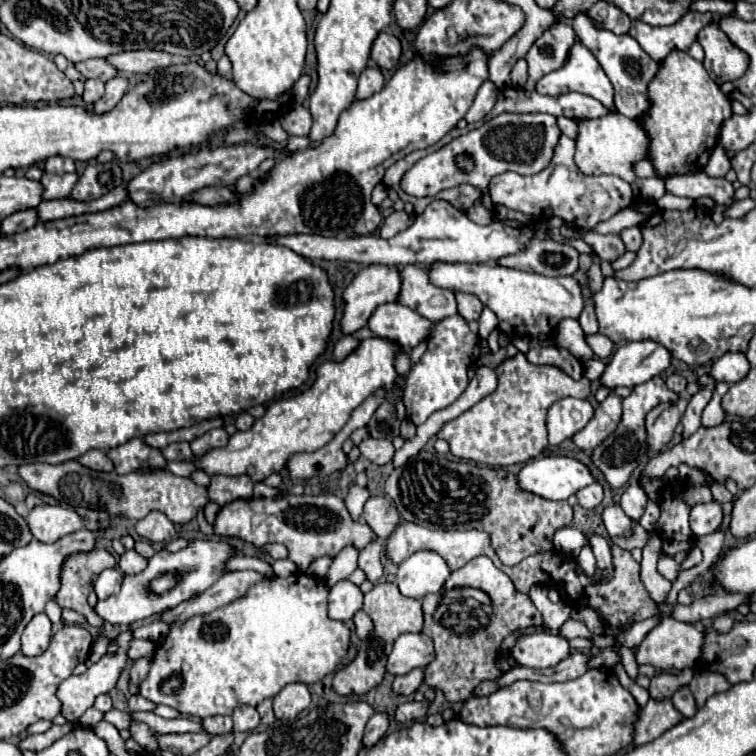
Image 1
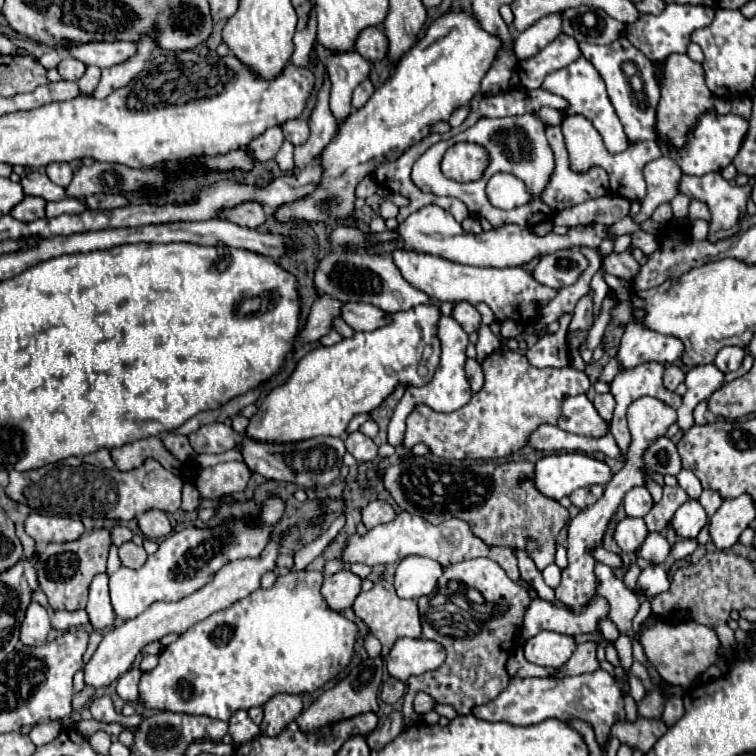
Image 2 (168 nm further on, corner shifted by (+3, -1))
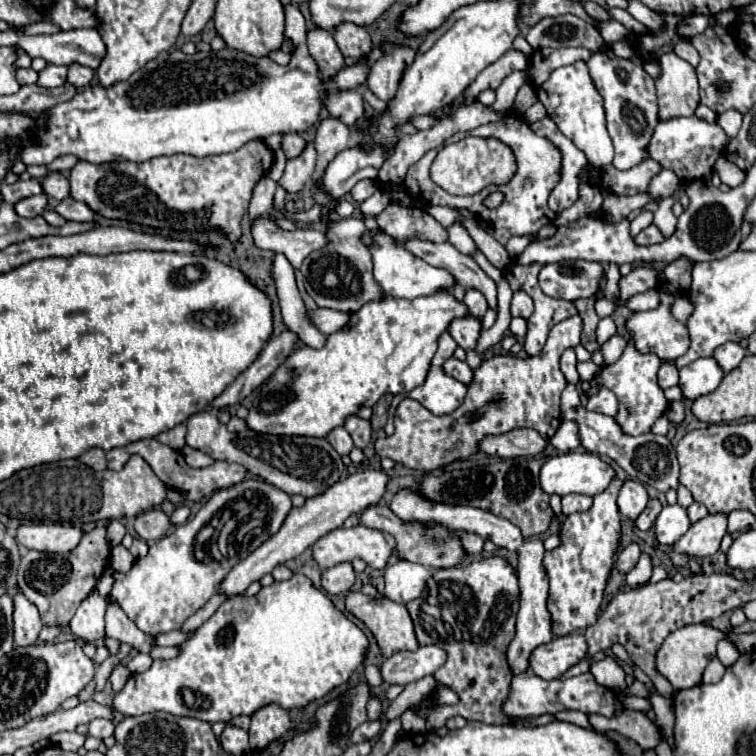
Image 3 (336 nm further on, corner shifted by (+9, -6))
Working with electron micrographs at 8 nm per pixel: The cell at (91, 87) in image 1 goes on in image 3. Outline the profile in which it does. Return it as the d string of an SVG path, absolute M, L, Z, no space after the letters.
M71 64L67 70L69 70L69 72L67 72L67 82L73 84L75 88L85 88L85 86L89 86L89 82L91 82L93 76L95 76L95 70L93 70L93 68L87 68L87 66L83 66L83 64Z

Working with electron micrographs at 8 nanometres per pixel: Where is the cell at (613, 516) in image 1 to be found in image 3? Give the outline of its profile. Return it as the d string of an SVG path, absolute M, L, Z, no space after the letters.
M629 544L627 548L623 548L623 550L619 552L619 558L617 558L617 566L615 566L615 568L617 568L621 574L627 574L629 570L635 568L639 556L641 556L639 546L637 546L637 544Z

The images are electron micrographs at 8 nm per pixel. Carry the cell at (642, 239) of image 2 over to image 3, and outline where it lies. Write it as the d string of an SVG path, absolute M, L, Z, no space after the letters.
M651 224L651 226L643 228L643 230L637 234L637 238L635 238L635 242L637 242L637 244L641 244L641 246L659 244L659 242L663 242L663 240L665 240L665 236L659 232L659 228L655 228L655 224Z

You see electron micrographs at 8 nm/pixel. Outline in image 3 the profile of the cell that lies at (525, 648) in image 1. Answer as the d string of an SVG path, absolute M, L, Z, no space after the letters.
M581 632L553 638L549 644L543 644L533 650L529 666L531 670L545 680L559 678L571 666L575 666L587 654L587 640Z

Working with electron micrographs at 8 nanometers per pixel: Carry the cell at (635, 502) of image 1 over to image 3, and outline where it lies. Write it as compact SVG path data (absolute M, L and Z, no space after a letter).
M625 480L617 498L617 506L619 512L631 520L635 520L647 506L649 502L649 494L645 490L645 486L637 480Z

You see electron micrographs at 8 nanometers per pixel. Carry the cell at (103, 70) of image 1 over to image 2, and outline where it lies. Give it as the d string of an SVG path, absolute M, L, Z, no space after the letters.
M67 55L67 57L63 57L63 61L59 63L59 73L61 73L61 77L63 79L67 79L67 81L79 81L81 79L81 75L85 73L85 63L81 63L79 59L73 59L71 55Z

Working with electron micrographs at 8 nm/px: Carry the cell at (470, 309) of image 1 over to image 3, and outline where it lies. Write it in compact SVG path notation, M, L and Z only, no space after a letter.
M473 316L457 318L449 324L449 334L457 342L457 346L461 346L463 350L473 350L481 334L481 322L475 320Z

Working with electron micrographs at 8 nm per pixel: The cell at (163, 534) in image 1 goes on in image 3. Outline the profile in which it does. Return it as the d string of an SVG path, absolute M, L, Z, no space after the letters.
M153 508L153 510L147 510L147 512L141 512L135 520L135 530L137 534L147 540L147 542L153 542L153 540L159 540L161 536L165 536L165 532L169 530L171 522L169 522L169 516L159 510L159 508Z

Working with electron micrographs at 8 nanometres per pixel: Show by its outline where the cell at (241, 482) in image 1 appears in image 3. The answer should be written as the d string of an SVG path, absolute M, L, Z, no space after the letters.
M147 438L147 440L137 440L135 444L127 444L123 448L111 448L107 452L107 468L111 470L121 470L125 466L125 462L129 460L129 456L133 454L139 454L157 474L157 478L167 486L167 488L173 488L173 490L179 490L181 494L185 494L185 498L189 502L201 502L205 496L213 494L215 490L219 488L227 488L227 486L233 486L233 484L239 484L245 480L247 476L247 470L241 466L241 464L231 464L231 462L215 462L207 468L199 468L199 470L193 470L191 466L187 466L187 462L183 460L183 454L179 450L173 450L171 446L165 446L161 444L159 440L155 438Z

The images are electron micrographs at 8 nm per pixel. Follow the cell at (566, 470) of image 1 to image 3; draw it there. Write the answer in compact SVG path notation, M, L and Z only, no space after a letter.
M565 452L565 454L553 456L543 464L541 476L539 476L541 488L547 494L559 494L559 496L565 496L571 492L595 496L603 492L613 478L615 478L615 470L611 468L611 464L607 464L597 454L591 454L591 452Z

